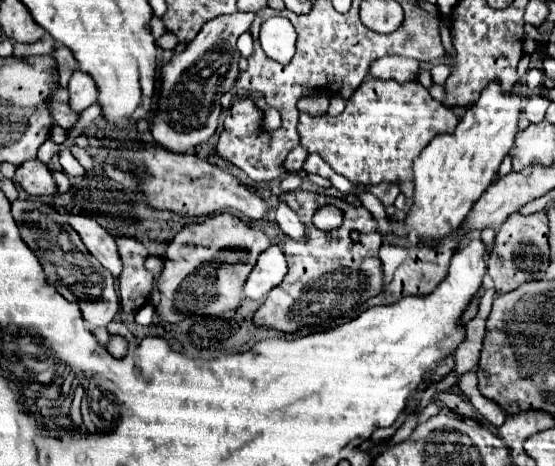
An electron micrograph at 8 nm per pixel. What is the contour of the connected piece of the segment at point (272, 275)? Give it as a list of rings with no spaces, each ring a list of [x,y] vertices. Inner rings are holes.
[[[270,246],[262,256],[258,256],[258,264],[254,272],[250,272],[244,284],[244,296],[248,300],[264,300],[268,290],[278,286],[286,276],[286,258],[278,246]]]

